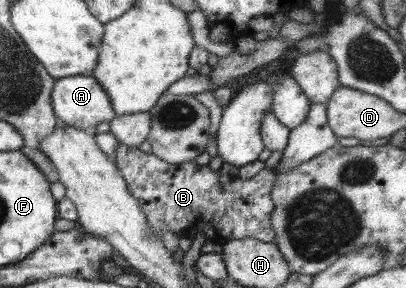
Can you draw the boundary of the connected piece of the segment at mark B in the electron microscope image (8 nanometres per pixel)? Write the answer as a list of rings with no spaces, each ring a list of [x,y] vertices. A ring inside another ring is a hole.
[[[123,143],[117,147],[115,157],[131,195],[142,203],[152,233],[171,231],[177,236],[191,238],[204,234],[206,240],[220,242],[253,238],[271,243],[277,238],[271,223],[275,210],[271,197],[276,181],[274,169],[265,167],[252,178],[236,178],[223,185],[219,181],[220,170],[213,171],[209,164],[200,165],[195,160],[170,164],[159,156],[143,153],[137,147],[127,147]]]

